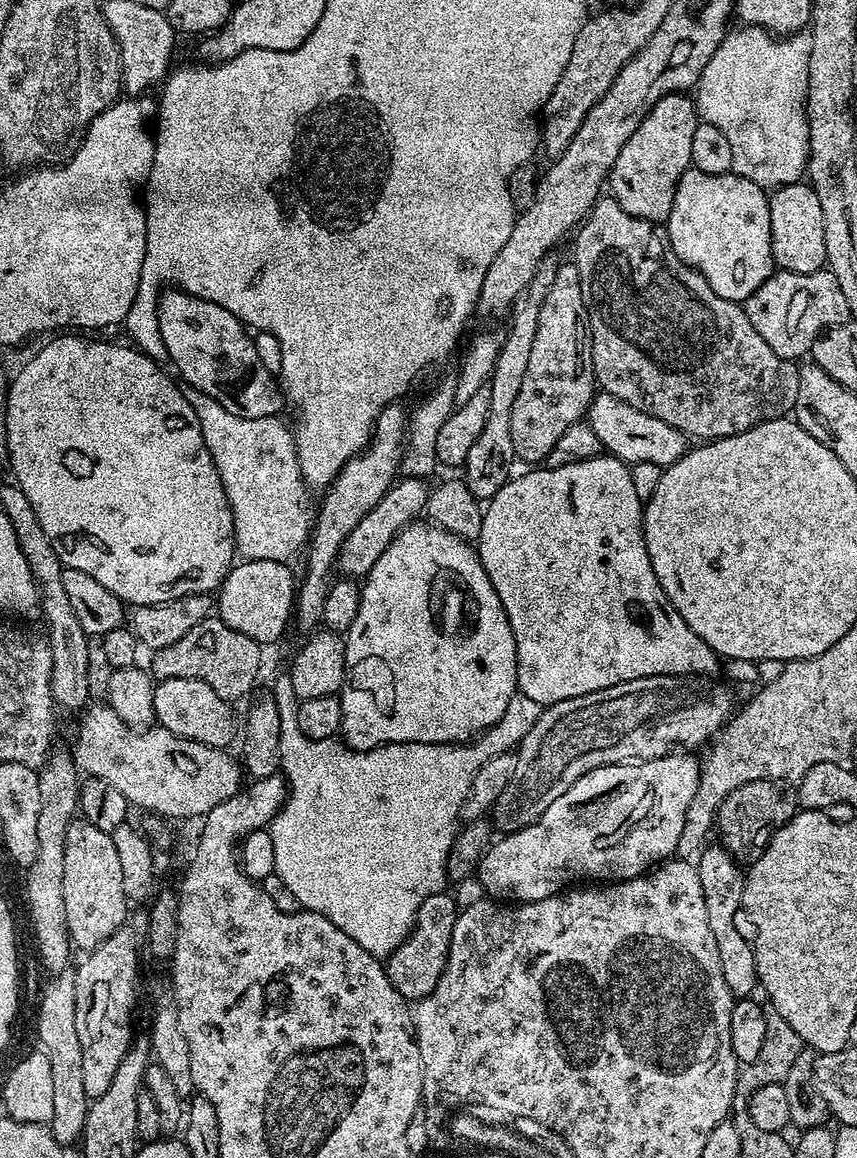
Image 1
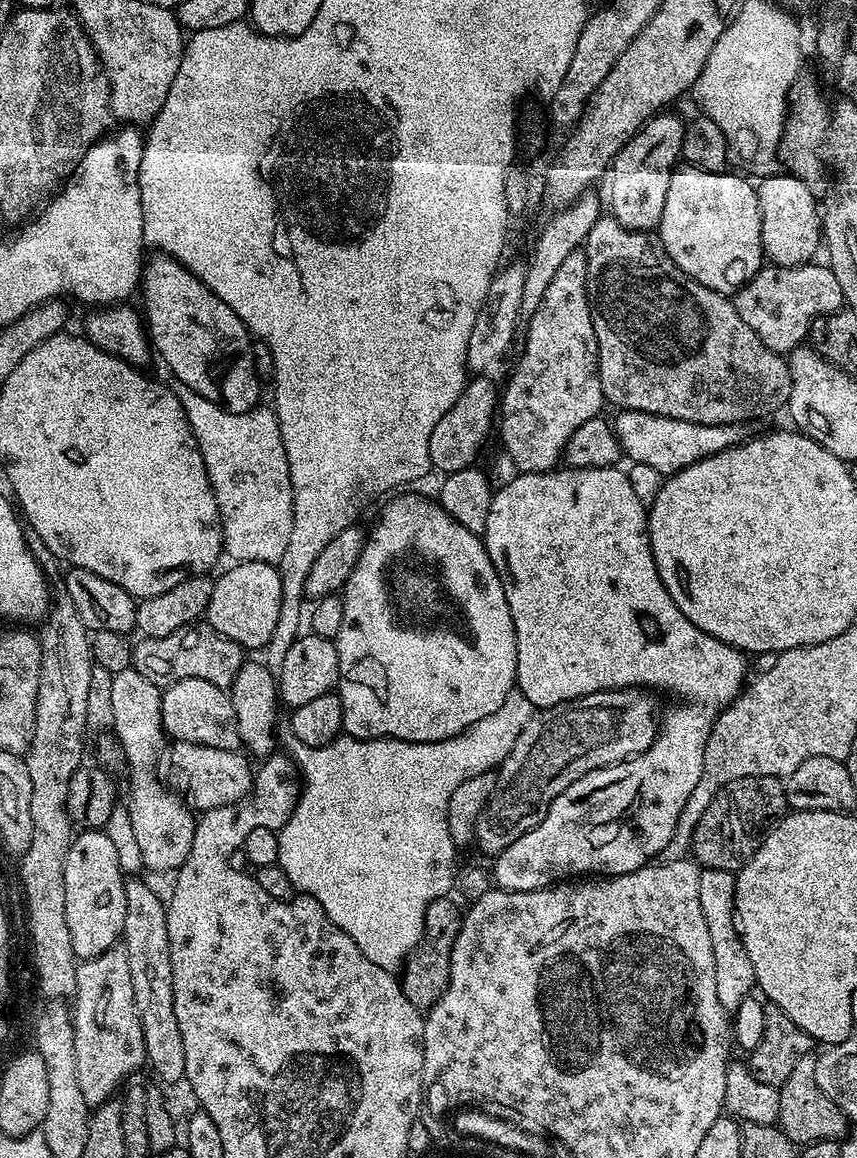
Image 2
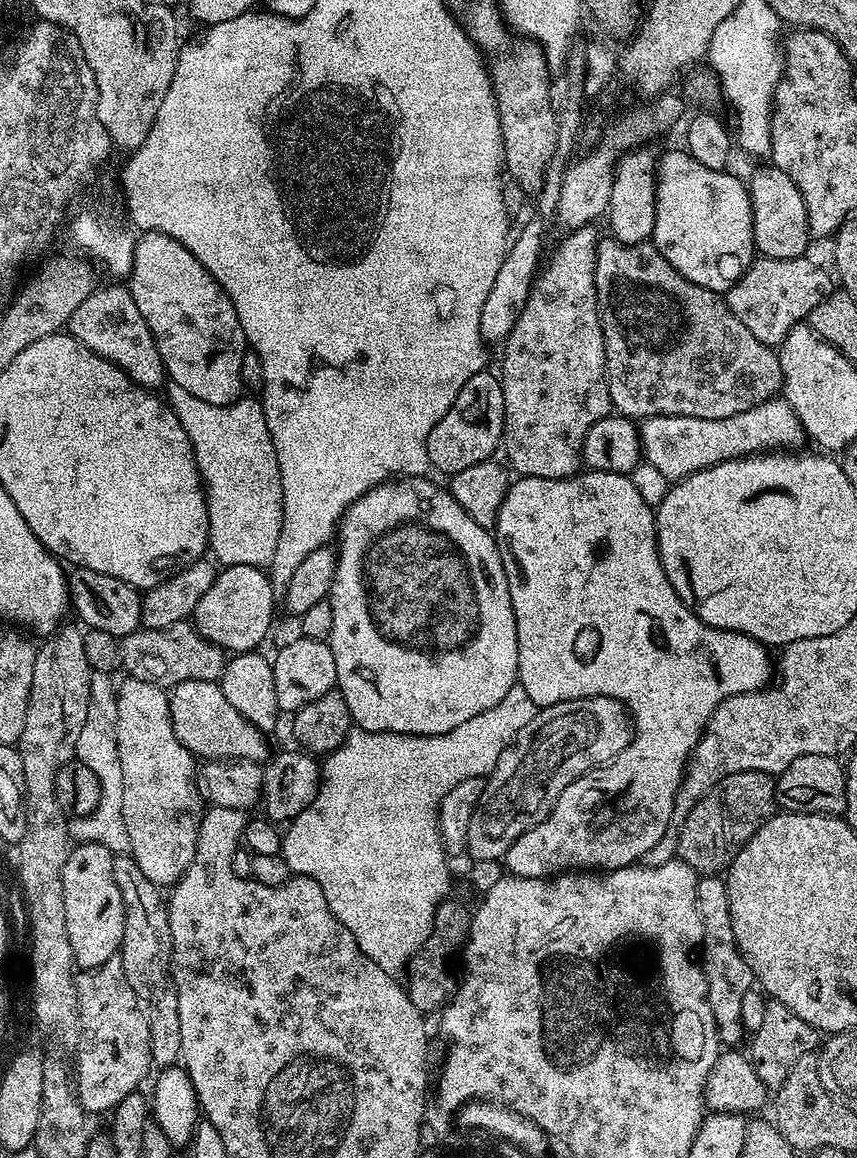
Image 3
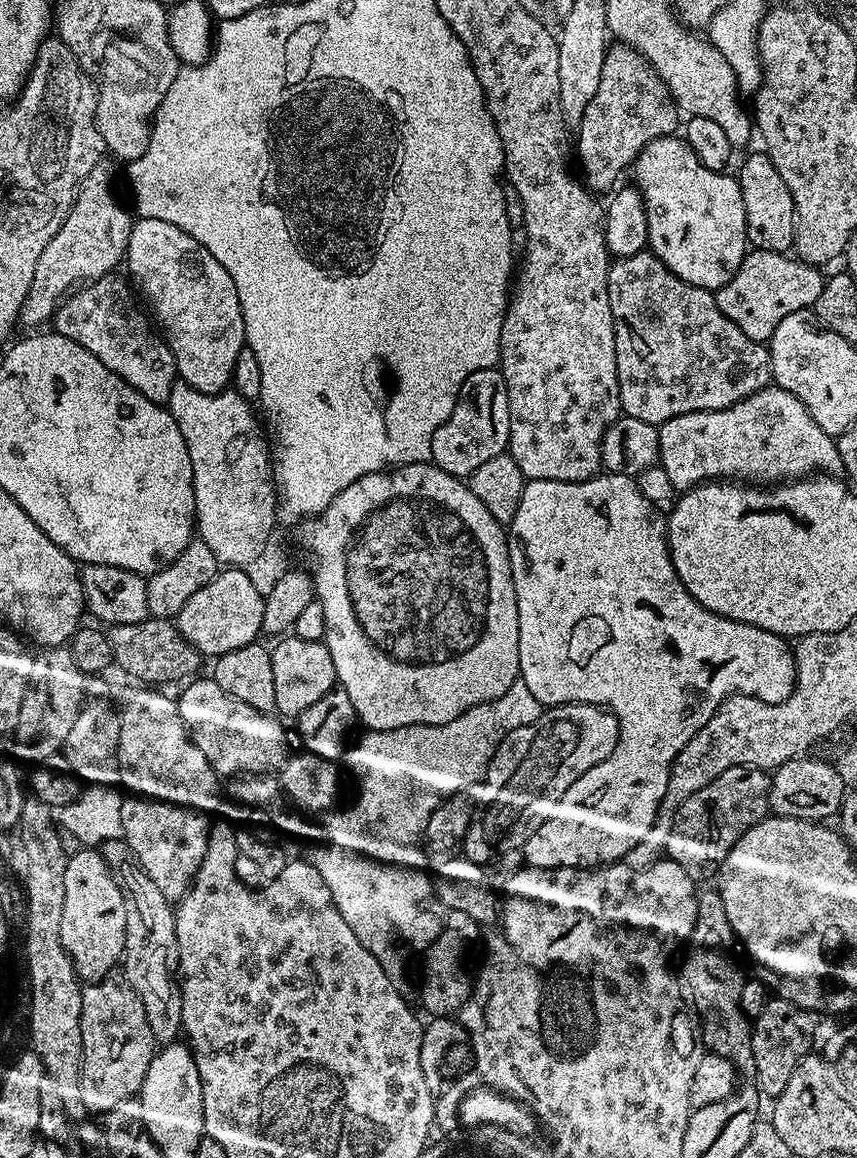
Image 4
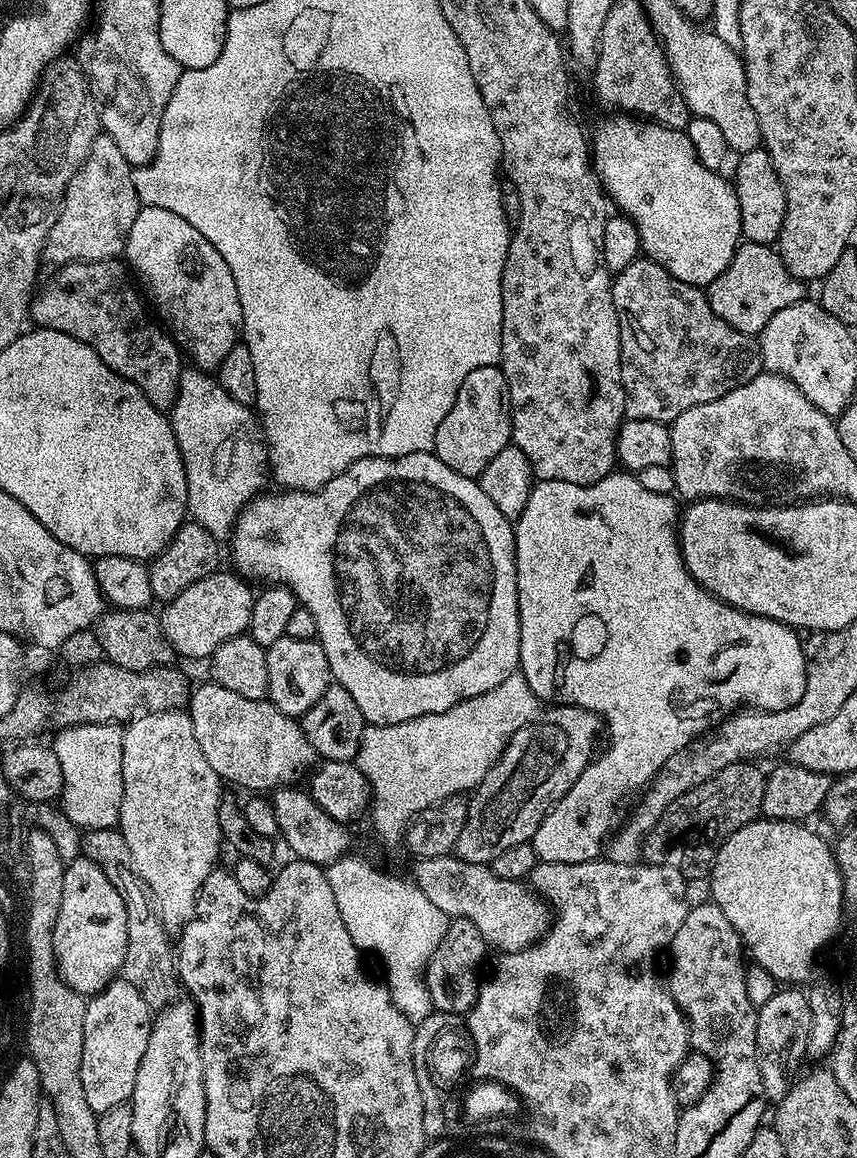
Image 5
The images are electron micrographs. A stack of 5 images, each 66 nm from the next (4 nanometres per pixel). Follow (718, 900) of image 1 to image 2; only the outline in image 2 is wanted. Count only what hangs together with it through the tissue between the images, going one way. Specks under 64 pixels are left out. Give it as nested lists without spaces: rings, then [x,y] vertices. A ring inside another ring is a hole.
[[[704,868],[698,878],[698,902],[702,902],[702,918],[706,918],[706,930],[710,930],[710,938],[714,946],[714,986],[718,986],[718,1002],[722,1002],[725,1012],[731,1014],[742,1006],[747,996],[753,995],[756,988],[754,966],[746,954],[746,946],[742,946],[740,932],[736,929],[736,907],[734,894],[736,893],[736,873],[726,870]]]

